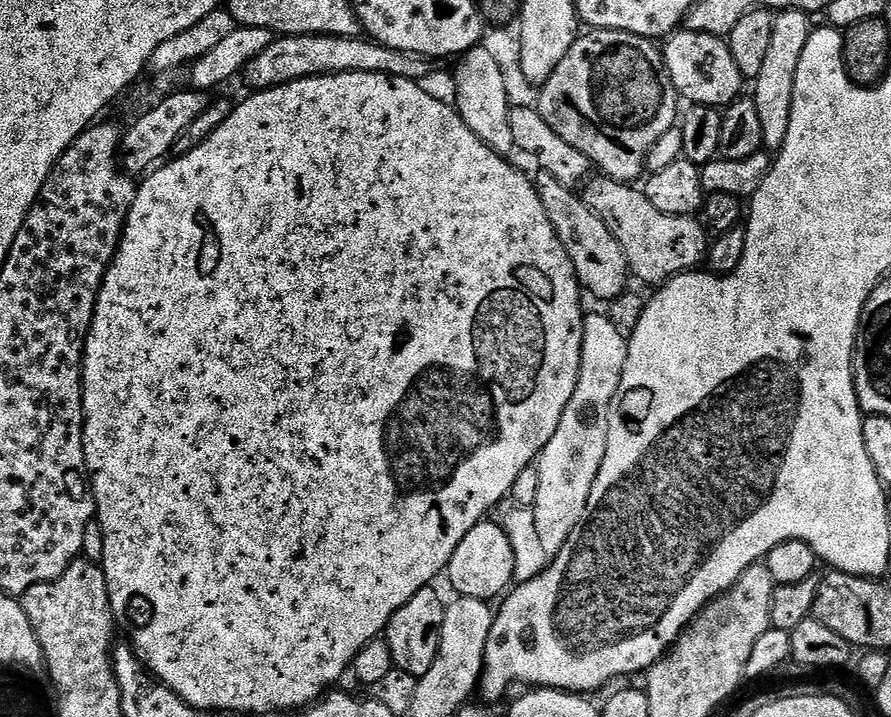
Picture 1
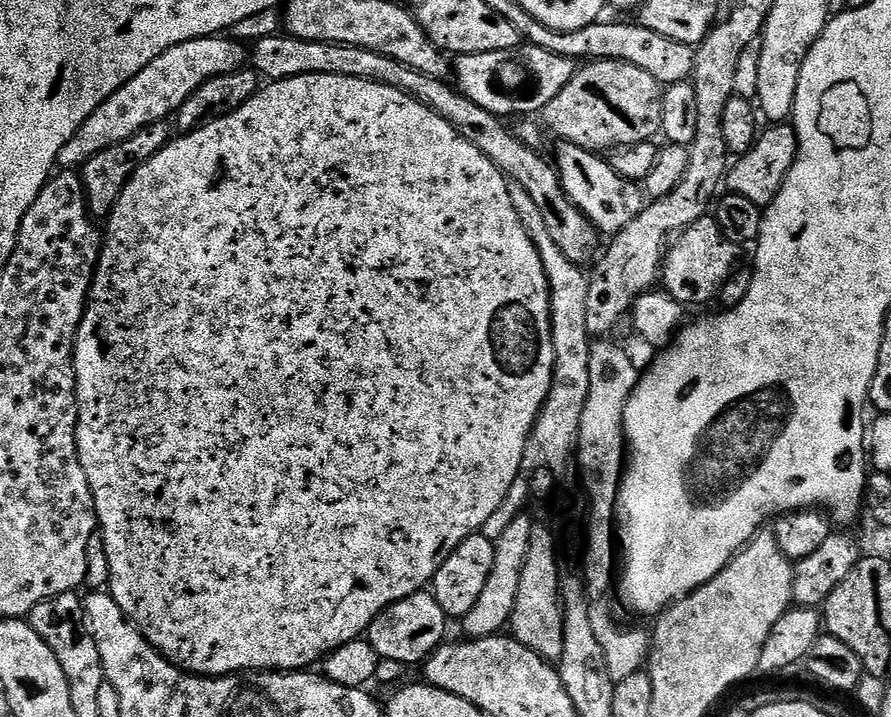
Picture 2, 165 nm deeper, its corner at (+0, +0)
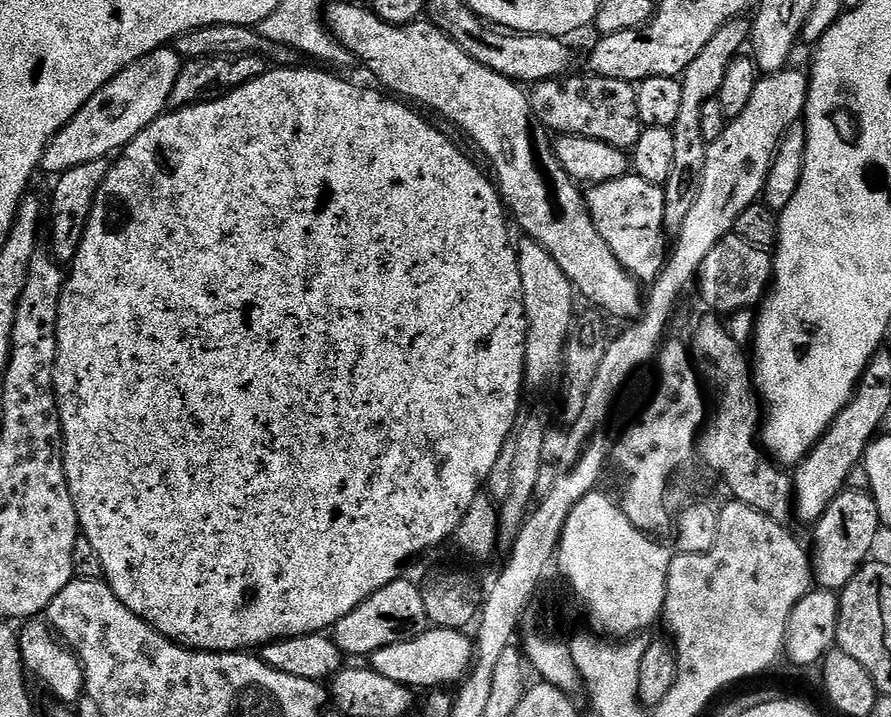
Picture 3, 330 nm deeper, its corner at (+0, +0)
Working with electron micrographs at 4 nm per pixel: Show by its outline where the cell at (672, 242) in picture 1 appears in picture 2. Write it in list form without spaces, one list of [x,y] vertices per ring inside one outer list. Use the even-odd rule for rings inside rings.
[[[715,215],[703,216],[685,232],[679,233],[665,251],[662,257],[663,291],[676,299],[681,306],[715,301],[719,297],[720,287],[737,271],[736,252],[737,245],[731,244],[726,234],[722,234]]]

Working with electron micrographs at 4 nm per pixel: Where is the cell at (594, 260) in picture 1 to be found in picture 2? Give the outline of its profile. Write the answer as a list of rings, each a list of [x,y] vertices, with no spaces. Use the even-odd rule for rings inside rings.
[[[277,34],[255,41],[250,48],[250,64],[268,82],[290,82],[295,76],[349,76],[358,82],[394,86],[397,92],[405,92],[412,99],[419,100],[431,115],[442,117],[444,123],[450,125],[452,131],[459,134],[469,148],[474,148],[479,155],[490,158],[493,169],[499,172],[501,177],[518,182],[530,194],[535,205],[542,210],[543,221],[550,230],[551,240],[570,262],[584,266],[588,259],[591,261],[597,255],[601,247],[601,237],[596,227],[584,217],[582,210],[578,210],[578,206],[570,202],[555,167],[549,161],[547,164],[546,161],[540,160],[541,153],[526,147],[515,136],[513,129],[504,125],[507,123],[501,117],[474,106],[470,98],[456,91],[445,79],[439,80],[422,74],[374,50],[362,50],[358,46],[330,42],[310,42],[287,34]]]

